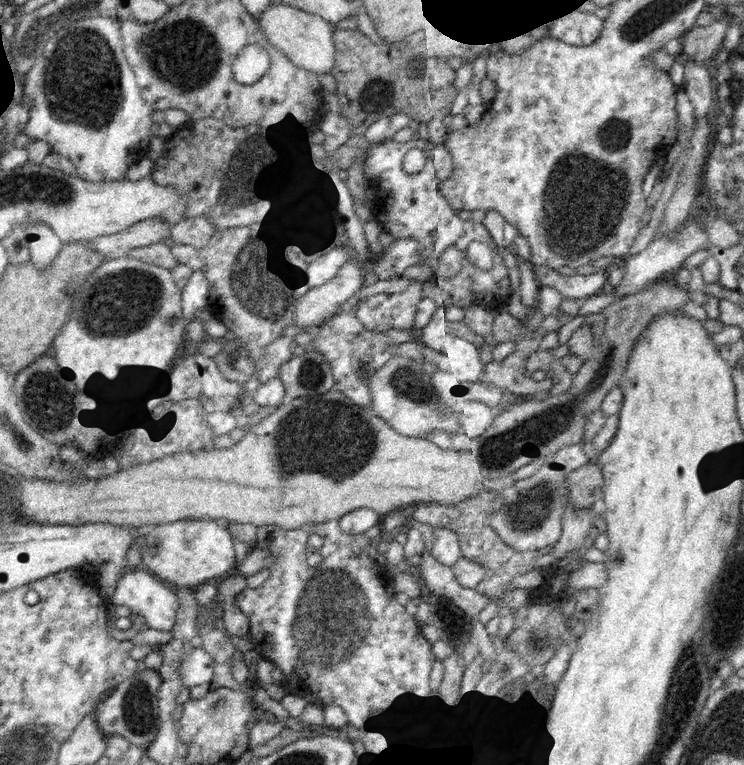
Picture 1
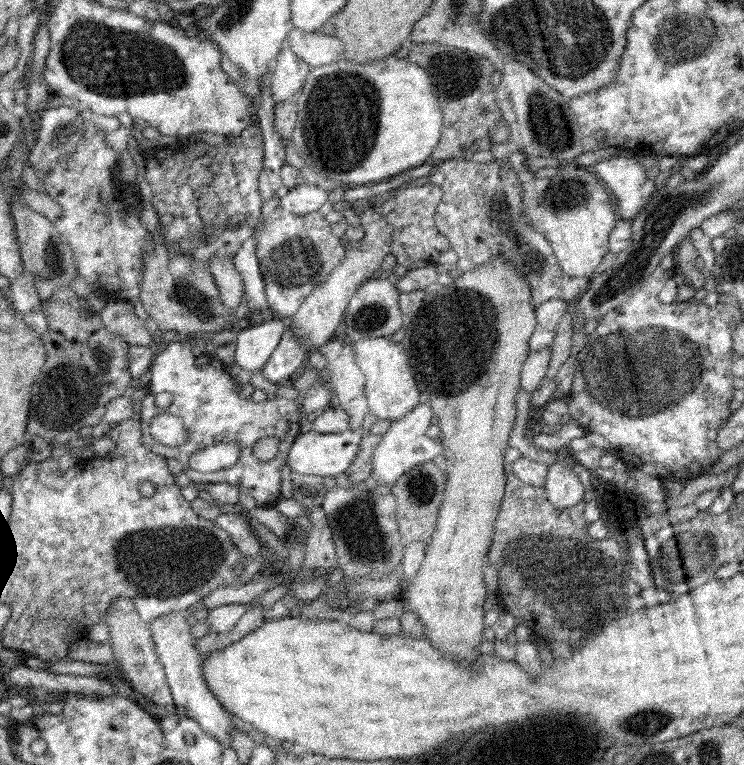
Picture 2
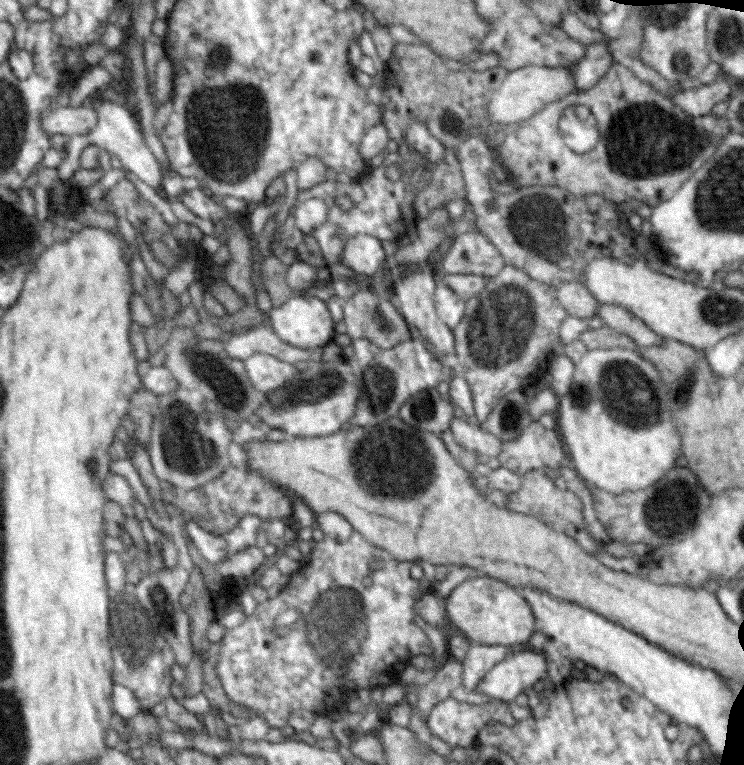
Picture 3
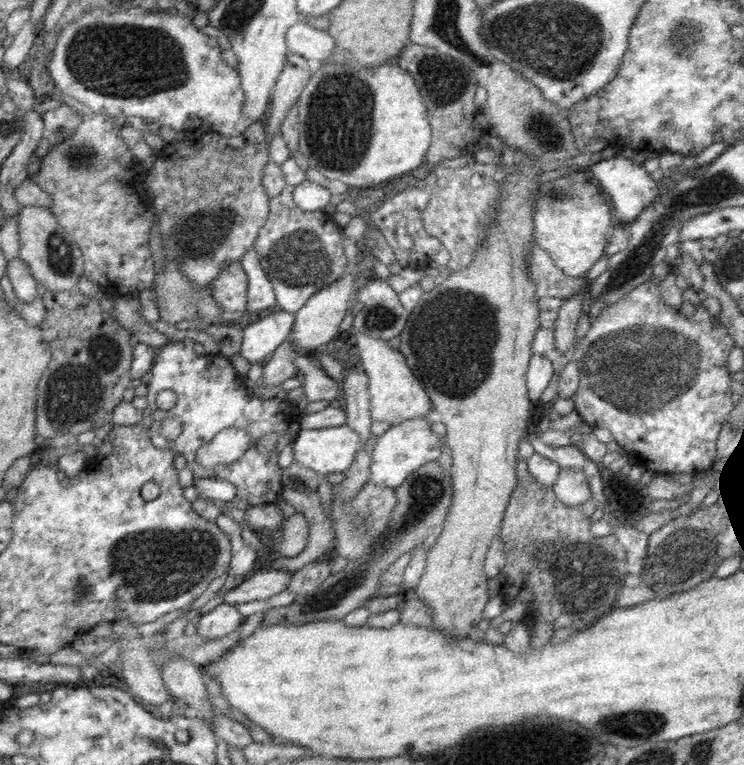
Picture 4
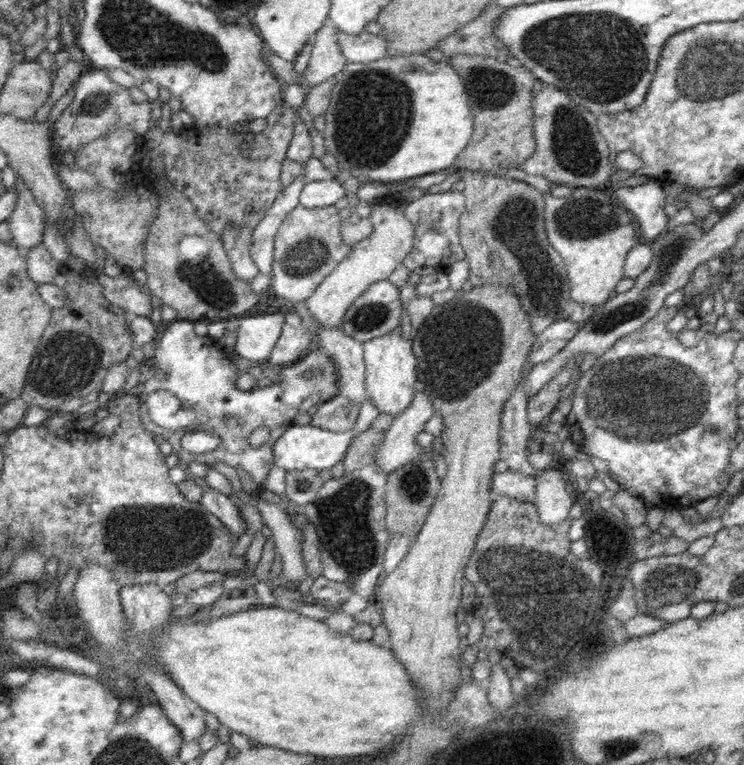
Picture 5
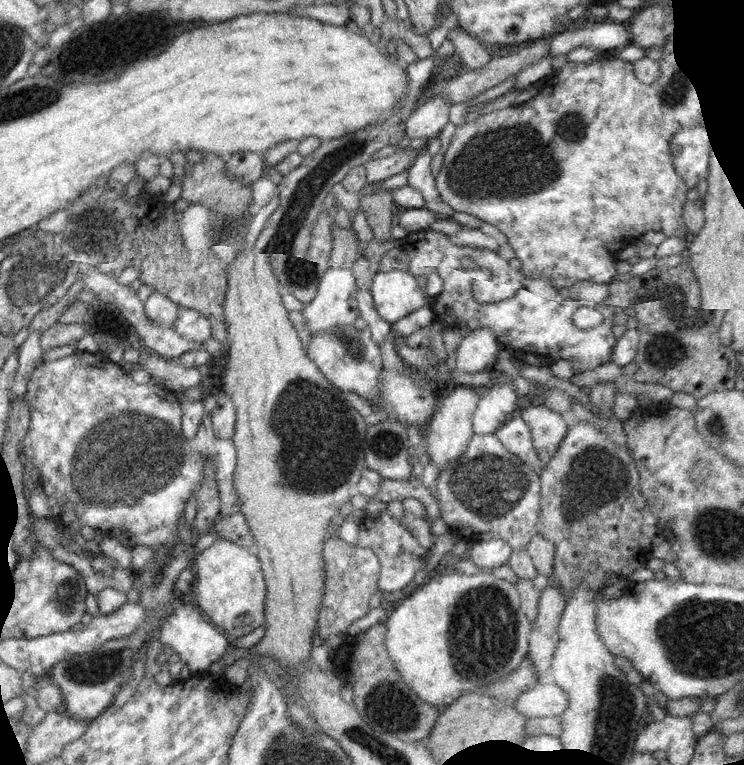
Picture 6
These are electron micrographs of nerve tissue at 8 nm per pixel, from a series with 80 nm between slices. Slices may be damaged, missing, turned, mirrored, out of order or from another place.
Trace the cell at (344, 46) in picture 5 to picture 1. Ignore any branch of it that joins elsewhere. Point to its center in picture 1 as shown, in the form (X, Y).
(44, 244)

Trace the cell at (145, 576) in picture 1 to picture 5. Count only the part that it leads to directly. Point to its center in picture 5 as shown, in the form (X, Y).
(646, 203)

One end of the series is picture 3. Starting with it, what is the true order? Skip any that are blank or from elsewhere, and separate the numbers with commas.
3, 1, 6, 4, 2, 5

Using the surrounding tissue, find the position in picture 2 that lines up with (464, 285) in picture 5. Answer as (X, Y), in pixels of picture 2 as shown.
(453, 276)

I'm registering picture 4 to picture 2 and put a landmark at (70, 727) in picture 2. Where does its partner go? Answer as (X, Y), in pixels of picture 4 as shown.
(58, 720)

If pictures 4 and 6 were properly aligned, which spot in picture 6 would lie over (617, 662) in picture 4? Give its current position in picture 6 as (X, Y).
(46, 159)

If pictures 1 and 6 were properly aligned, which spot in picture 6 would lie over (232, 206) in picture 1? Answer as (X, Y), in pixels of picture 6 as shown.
(564, 506)

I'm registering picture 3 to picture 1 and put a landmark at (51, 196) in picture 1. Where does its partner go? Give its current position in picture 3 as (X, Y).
(728, 315)

